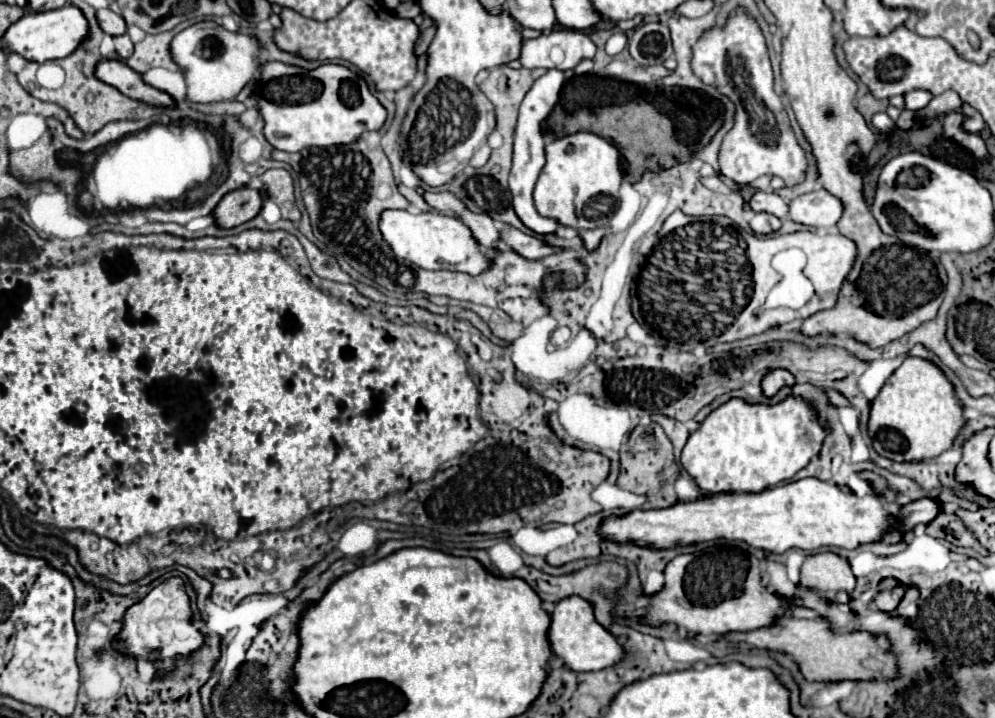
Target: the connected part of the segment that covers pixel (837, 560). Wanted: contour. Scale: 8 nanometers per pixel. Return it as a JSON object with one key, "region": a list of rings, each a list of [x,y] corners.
{"region":[[[822,552],[806,556],[802,564],[800,584],[816,592],[852,592],[856,578],[850,570],[848,560],[834,552]]]}

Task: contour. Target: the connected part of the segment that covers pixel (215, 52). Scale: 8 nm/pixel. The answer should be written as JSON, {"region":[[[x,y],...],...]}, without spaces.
{"region":[[[204,20],[178,32],[172,40],[172,58],[186,70],[188,100],[192,102],[222,102],[232,100],[240,90],[260,72],[262,62],[258,58],[260,40],[252,34],[230,32],[214,20]]]}

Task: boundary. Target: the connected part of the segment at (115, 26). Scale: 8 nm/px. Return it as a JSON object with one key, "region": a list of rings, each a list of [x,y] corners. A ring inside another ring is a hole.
{"region":[[[102,8],[102,10],[96,12],[96,16],[98,16],[98,22],[100,22],[100,26],[102,26],[102,30],[104,30],[106,34],[110,34],[110,36],[126,34],[126,30],[128,30],[126,20],[124,20],[120,14],[116,14],[114,10]]]}

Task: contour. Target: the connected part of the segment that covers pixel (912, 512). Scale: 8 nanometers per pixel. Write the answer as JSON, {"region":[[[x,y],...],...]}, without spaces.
{"region":[[[920,498],[900,508],[900,528],[910,530],[916,524],[928,524],[940,514],[940,502],[936,498]]]}

